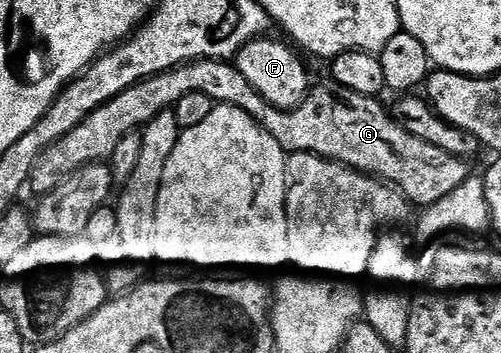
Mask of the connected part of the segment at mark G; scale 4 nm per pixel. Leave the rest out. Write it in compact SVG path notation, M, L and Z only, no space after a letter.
M194 59L191 63L183 63L179 67L150 75L149 78L117 93L105 105L101 105L93 113L89 113L89 117L85 117L85 121L81 121L81 125L77 125L75 129L65 133L57 142L49 145L49 149L45 149L41 153L31 174L30 190L35 190L36 196L39 197L48 195L62 179L67 178L77 169L81 169L86 163L110 160L121 137L125 137L131 131L139 131L146 127L147 123L151 119L156 119L162 111L172 110L176 106L174 103L182 104L185 93L194 91L205 93L208 100L214 101L216 104L229 103L249 113L283 146L284 151L320 155L322 159L333 159L335 162L344 163L347 167L353 167L357 171L364 171L366 175L374 175L384 181L390 181L396 188L402 190L408 200L415 202L416 199L421 203L420 205L428 205L439 201L441 197L449 196L449 193L466 181L469 176L466 158L441 149L430 143L428 139L421 138L420 135L414 135L399 122L388 108L387 112L379 104L378 98L353 93L353 89L345 89L338 85L330 86L312 86L300 107L295 107L292 111L283 111L282 108L265 101L265 97L245 79L241 69L234 62L221 59Z

